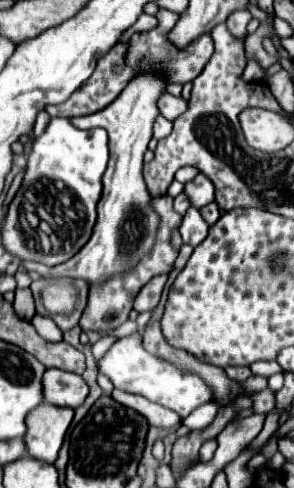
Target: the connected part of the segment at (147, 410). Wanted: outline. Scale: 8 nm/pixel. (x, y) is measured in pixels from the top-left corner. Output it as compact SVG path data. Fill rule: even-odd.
M113 391L113 399L133 411L137 411L139 415L143 415L151 425L157 427L175 427L179 423L179 415L175 411L169 411L157 403L151 403L145 397L133 395L133 393L125 393L125 391Z

